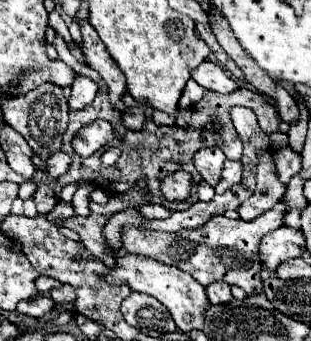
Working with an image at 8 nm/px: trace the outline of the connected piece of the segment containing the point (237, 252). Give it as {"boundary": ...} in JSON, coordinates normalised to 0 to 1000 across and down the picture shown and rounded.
{"boundary":[[[894,595],[868,619],[842,625],[842,636],[823,636],[817,648],[778,648],[778,642],[740,648],[720,630],[695,630],[656,666],[579,672],[566,683],[412,666],[399,677],[392,713],[412,742],[469,748],[527,777],[559,777],[611,801],[656,842],[669,842],[682,824],[727,824],[733,836],[765,836],[791,848],[797,865],[842,859],[842,777],[830,765],[830,718],[862,677],[881,677],[913,654],[907,648],[913,625],[920,625],[920,607]]]}

